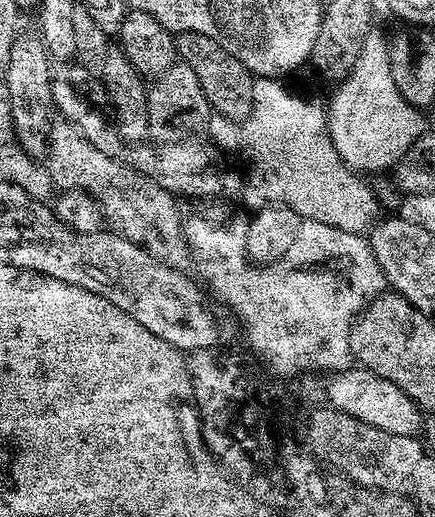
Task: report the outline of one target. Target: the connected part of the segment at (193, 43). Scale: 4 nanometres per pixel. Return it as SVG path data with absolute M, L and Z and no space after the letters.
M185 31L174 34L174 39L178 60L193 69L212 110L220 117L228 117L230 121L244 121L253 107L253 87L256 82L253 74L236 57L229 55L227 48L217 43L217 39L209 39L209 35Z

